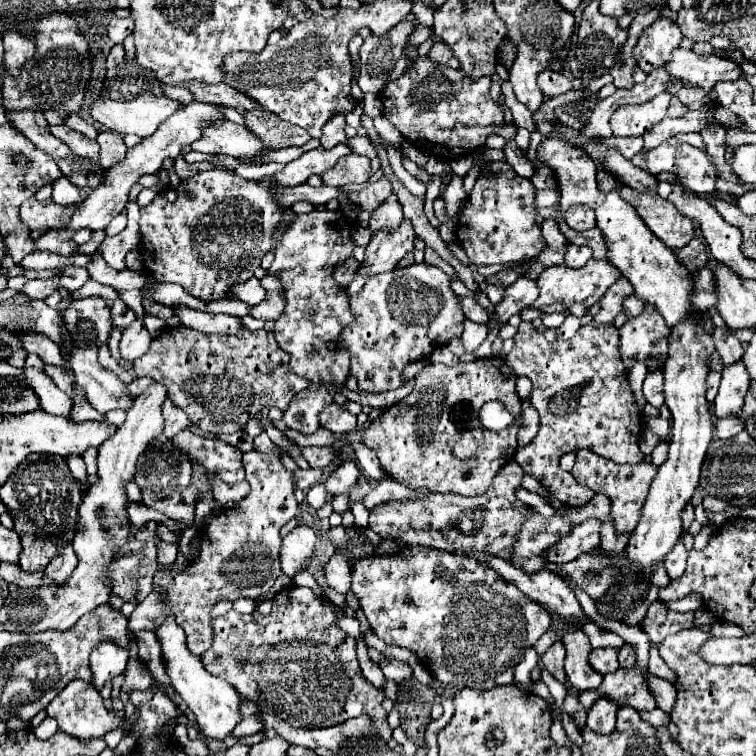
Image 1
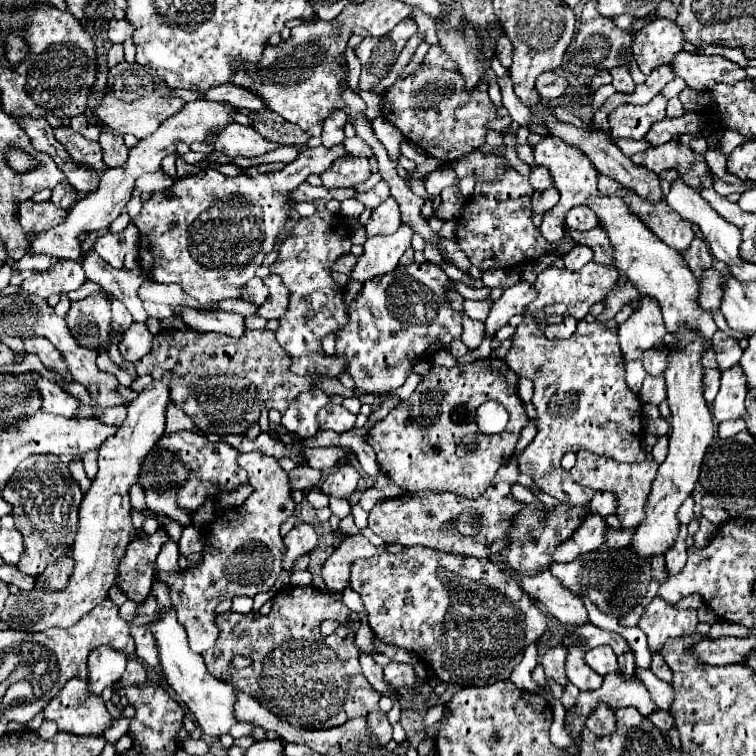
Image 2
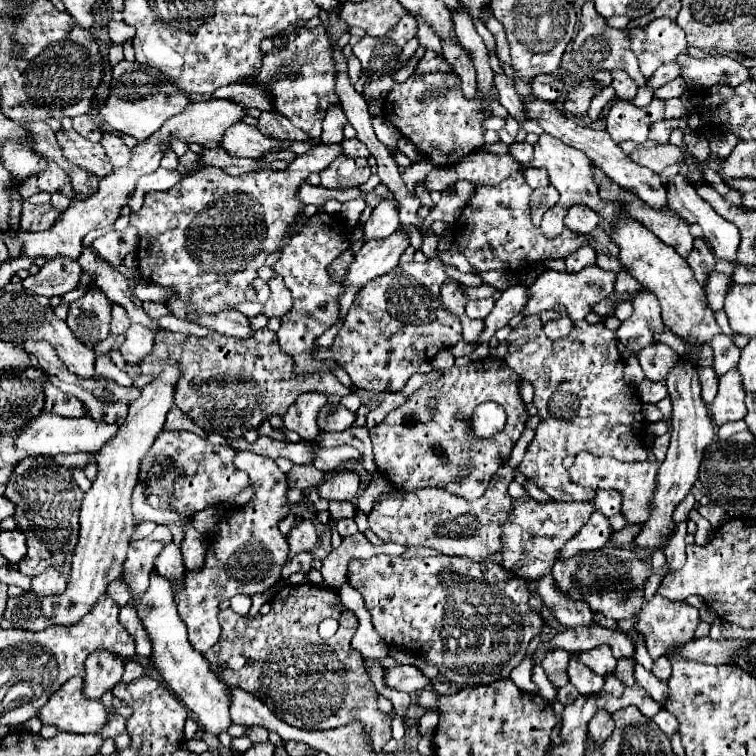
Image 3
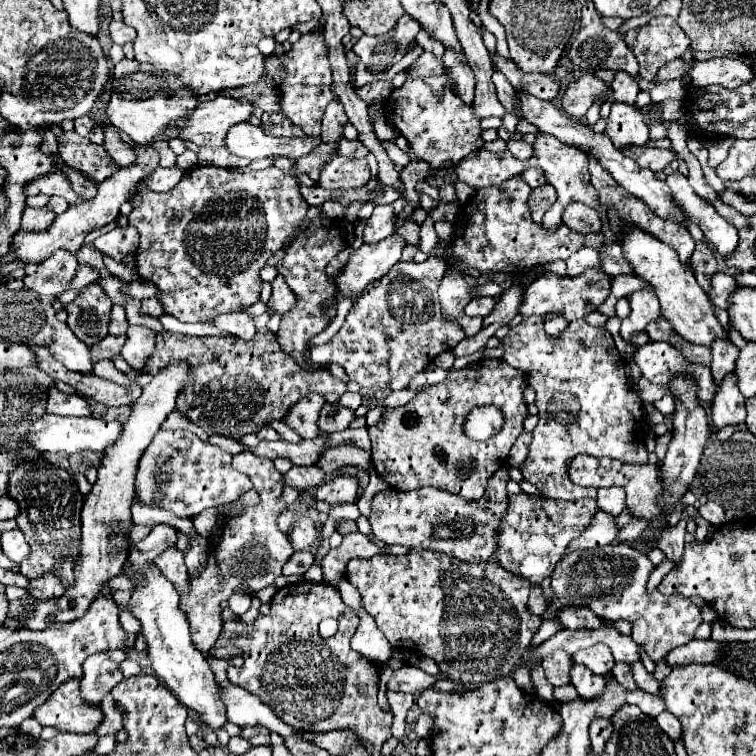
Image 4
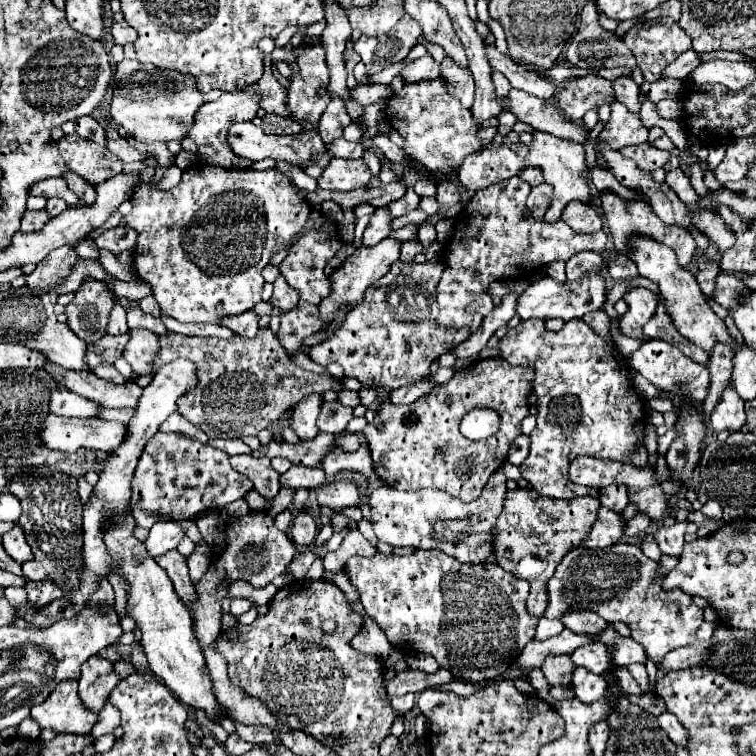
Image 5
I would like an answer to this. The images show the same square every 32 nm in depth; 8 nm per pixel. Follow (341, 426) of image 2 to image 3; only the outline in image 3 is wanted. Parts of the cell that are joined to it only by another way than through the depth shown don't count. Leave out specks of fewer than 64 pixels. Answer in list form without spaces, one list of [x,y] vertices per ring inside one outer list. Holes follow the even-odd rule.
[[[326,404],[318,412],[318,426],[320,430],[330,430],[330,432],[344,432],[348,430],[356,420],[356,414],[346,410],[342,404]]]

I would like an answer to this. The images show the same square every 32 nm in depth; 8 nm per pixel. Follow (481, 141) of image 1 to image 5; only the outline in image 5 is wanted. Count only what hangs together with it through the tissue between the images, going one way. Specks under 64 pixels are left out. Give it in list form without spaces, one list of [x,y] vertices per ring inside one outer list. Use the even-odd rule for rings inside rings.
[[[442,78],[434,80],[420,80],[404,84],[400,92],[394,92],[394,96],[386,102],[384,114],[392,128],[406,140],[406,154],[414,158],[416,162],[422,162],[428,172],[440,172],[446,176],[438,184],[438,204],[440,206],[452,206],[458,202],[458,178],[456,172],[462,164],[462,160],[482,148],[482,142],[476,138],[480,126],[474,120],[472,112],[460,104],[454,96],[448,94],[446,82]]]

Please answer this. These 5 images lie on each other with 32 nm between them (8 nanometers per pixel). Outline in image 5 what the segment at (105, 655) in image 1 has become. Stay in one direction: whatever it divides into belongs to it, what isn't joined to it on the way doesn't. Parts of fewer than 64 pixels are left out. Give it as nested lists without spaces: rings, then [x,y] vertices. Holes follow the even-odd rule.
[[[90,656],[82,664],[82,676],[80,676],[80,700],[86,708],[92,708],[94,712],[100,712],[106,698],[110,696],[112,688],[122,678],[114,672],[114,664],[106,660],[104,656]]]

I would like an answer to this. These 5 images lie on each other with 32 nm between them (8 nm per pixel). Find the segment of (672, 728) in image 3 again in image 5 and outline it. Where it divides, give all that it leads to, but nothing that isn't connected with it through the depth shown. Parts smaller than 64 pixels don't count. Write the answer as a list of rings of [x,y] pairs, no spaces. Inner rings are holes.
[[[662,712],[662,714],[658,716],[658,724],[660,724],[660,728],[664,728],[664,732],[666,732],[676,744],[686,746],[686,742],[688,742],[688,732],[684,730],[684,726],[678,722],[678,718],[676,718],[674,714]]]

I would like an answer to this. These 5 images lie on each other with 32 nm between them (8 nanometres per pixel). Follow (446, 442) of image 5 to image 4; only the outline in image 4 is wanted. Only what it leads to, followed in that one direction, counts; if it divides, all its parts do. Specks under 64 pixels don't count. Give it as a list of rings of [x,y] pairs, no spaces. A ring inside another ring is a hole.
[[[482,358],[460,370],[450,368],[444,382],[424,386],[408,404],[386,410],[384,418],[368,428],[376,474],[396,490],[434,486],[458,494],[468,502],[478,500],[484,494],[490,476],[508,462],[508,452],[524,430],[522,424],[528,416],[522,398],[524,388],[526,376],[500,358]],[[484,404],[498,406],[506,420],[496,436],[476,442],[464,434],[462,426],[470,410]]]

